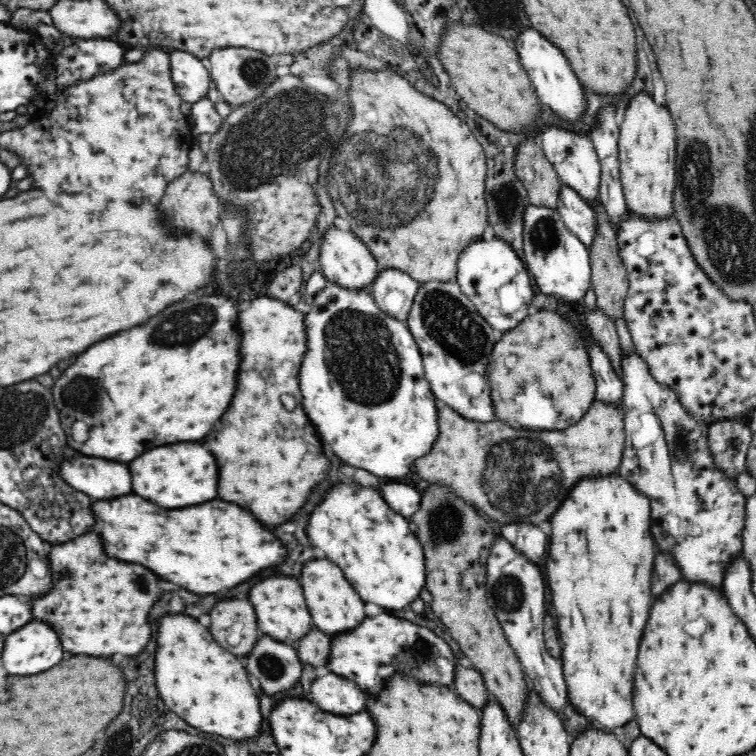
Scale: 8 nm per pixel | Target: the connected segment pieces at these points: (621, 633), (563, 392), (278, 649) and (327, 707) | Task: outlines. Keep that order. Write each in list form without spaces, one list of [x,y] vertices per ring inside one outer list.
[[[610,474],[608,477],[600,479],[585,479],[578,482],[566,502],[562,504],[562,508],[558,508],[560,512],[554,512],[550,525],[547,528],[550,546],[548,546],[548,554],[545,563],[545,584],[550,588],[552,595],[552,608],[556,610],[556,620],[558,620],[558,634],[560,639],[560,656],[559,659],[563,666],[563,676],[567,685],[567,697],[569,705],[574,708],[574,711],[581,717],[584,717],[588,724],[598,729],[605,729],[610,733],[614,733],[616,728],[624,728],[627,724],[635,720],[635,711],[633,704],[633,687],[635,680],[635,670],[637,666],[637,654],[639,652],[640,640],[644,634],[644,628],[648,624],[648,616],[650,616],[650,608],[654,600],[651,593],[651,580],[655,565],[655,556],[657,548],[654,544],[650,532],[650,511],[649,500],[643,495],[638,494],[633,490],[632,486],[622,477],[614,477]]]
[[[562,311],[560,316],[552,312],[538,312],[534,316],[527,316],[526,320],[520,322],[518,328],[508,332],[494,346],[487,369],[496,418],[506,421],[517,429],[534,428],[535,431],[553,431],[570,428],[582,420],[596,401],[596,379],[590,366],[587,342],[575,325],[566,322]]]
[[[269,635],[258,638],[254,650],[247,657],[248,672],[258,680],[261,692],[276,696],[293,689],[302,678],[303,667],[296,650],[278,644]]]
[[[319,674],[312,682],[308,700],[324,712],[335,715],[353,715],[364,710],[366,694],[352,684],[352,680],[344,680],[336,674]]]

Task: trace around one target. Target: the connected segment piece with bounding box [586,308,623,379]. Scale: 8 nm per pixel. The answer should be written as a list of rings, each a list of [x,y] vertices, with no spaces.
[[[599,308],[594,313],[586,314],[586,326],[588,326],[592,338],[608,358],[608,362],[610,362],[616,376],[622,379],[623,352],[620,349],[615,323],[608,320],[608,317],[604,316]]]

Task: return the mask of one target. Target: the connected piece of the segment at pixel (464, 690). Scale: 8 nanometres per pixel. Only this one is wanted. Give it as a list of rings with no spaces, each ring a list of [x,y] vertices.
[[[457,664],[454,692],[474,709],[482,711],[489,704],[490,694],[483,677],[476,668],[468,669]]]

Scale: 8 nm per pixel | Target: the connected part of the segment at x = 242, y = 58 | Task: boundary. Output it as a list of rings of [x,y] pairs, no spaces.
[[[217,48],[208,56],[211,70],[210,78],[215,80],[221,96],[230,106],[246,104],[254,100],[276,77],[276,58],[268,58],[262,52],[254,52],[248,48]]]

